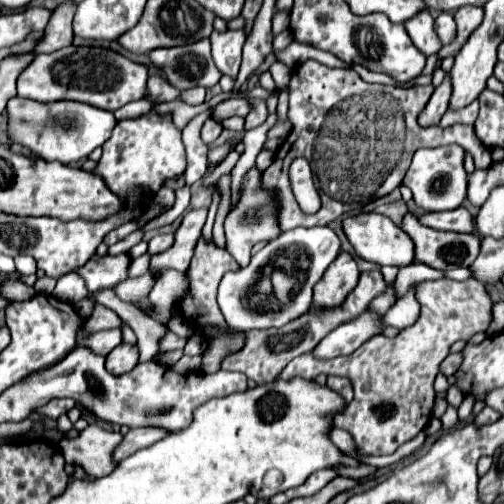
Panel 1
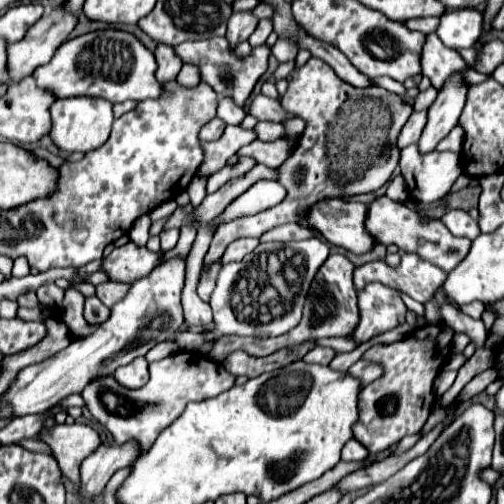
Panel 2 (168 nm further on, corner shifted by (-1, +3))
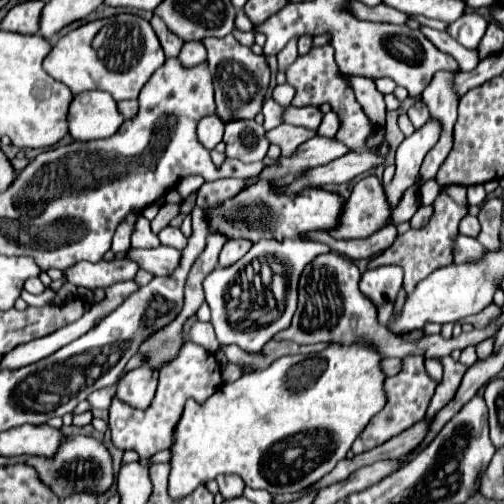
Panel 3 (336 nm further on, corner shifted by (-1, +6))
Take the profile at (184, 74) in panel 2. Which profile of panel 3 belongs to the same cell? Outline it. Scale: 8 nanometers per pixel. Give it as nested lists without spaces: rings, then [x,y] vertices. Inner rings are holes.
[[[199,40],[197,42],[185,42],[179,58],[185,66],[193,66],[193,64],[199,64],[207,58],[207,50],[205,50],[203,42],[199,42]]]

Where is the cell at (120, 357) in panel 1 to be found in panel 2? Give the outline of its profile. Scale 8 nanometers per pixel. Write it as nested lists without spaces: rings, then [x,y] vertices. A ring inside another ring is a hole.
[[[133,359],[127,367],[119,367],[119,371],[115,371],[113,375],[121,385],[129,387],[129,389],[137,389],[143,387],[149,379],[149,371],[147,371],[147,361],[145,359]]]

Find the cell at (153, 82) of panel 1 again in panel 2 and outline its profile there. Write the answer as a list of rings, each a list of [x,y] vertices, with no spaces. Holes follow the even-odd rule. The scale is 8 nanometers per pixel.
[[[157,45],[157,51],[155,51],[155,59],[157,59],[157,81],[161,83],[167,83],[167,81],[175,81],[177,73],[181,71],[183,63],[181,59],[175,55],[173,47],[169,45]]]

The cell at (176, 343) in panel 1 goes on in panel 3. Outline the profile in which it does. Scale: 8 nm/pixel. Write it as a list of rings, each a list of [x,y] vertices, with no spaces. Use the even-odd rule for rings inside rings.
[[[329,252],[321,254],[315,258],[305,270],[303,276],[299,278],[299,308],[295,310],[295,320],[291,320],[291,328],[285,328],[279,332],[275,338],[279,340],[291,340],[295,344],[315,344],[315,342],[329,342],[329,340],[341,340],[343,344],[351,344],[355,340],[367,342],[373,340],[381,348],[381,354],[387,356],[397,356],[397,358],[407,358],[407,356],[425,356],[425,358],[443,358],[449,356],[455,348],[463,350],[467,346],[477,346],[479,342],[491,338],[497,334],[497,326],[485,326],[483,330],[473,330],[473,332],[461,332],[457,338],[445,340],[443,336],[421,336],[419,340],[407,342],[401,338],[391,336],[383,326],[377,322],[377,308],[367,300],[361,290],[359,290],[359,270],[353,264],[353,260]]]

